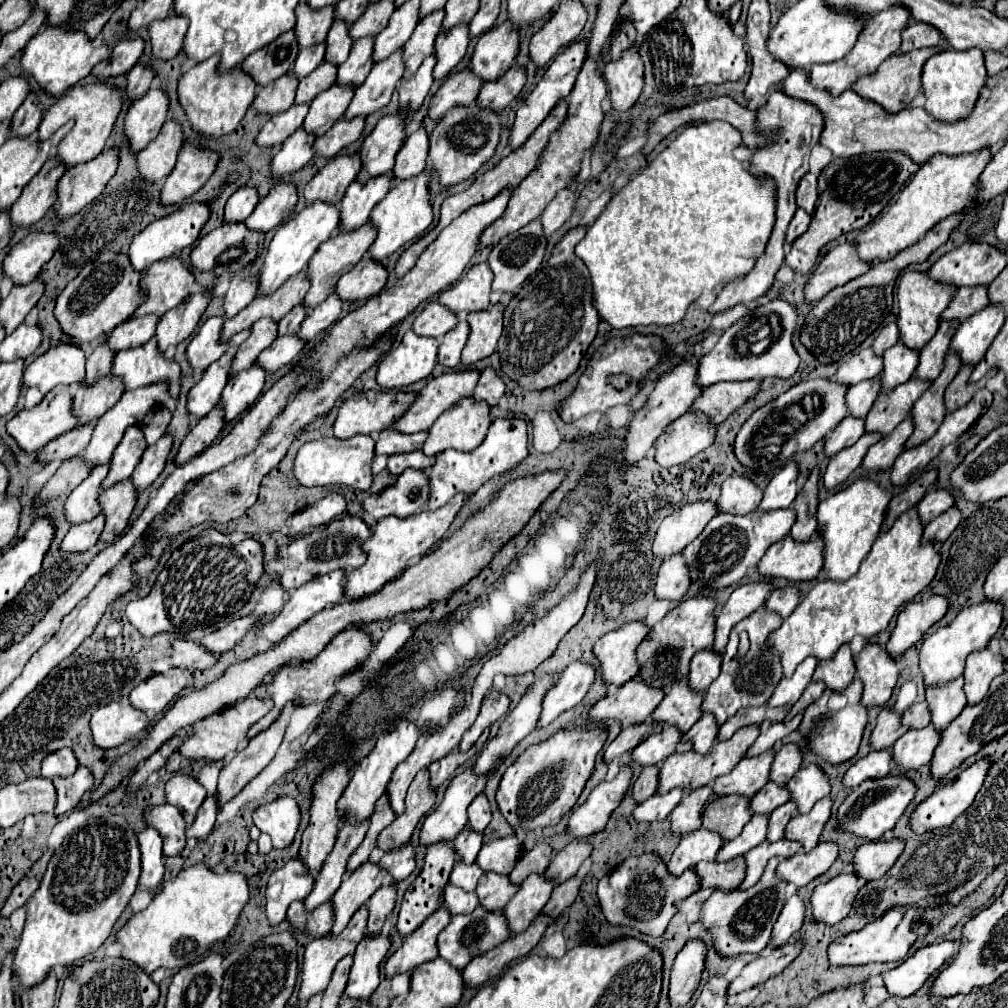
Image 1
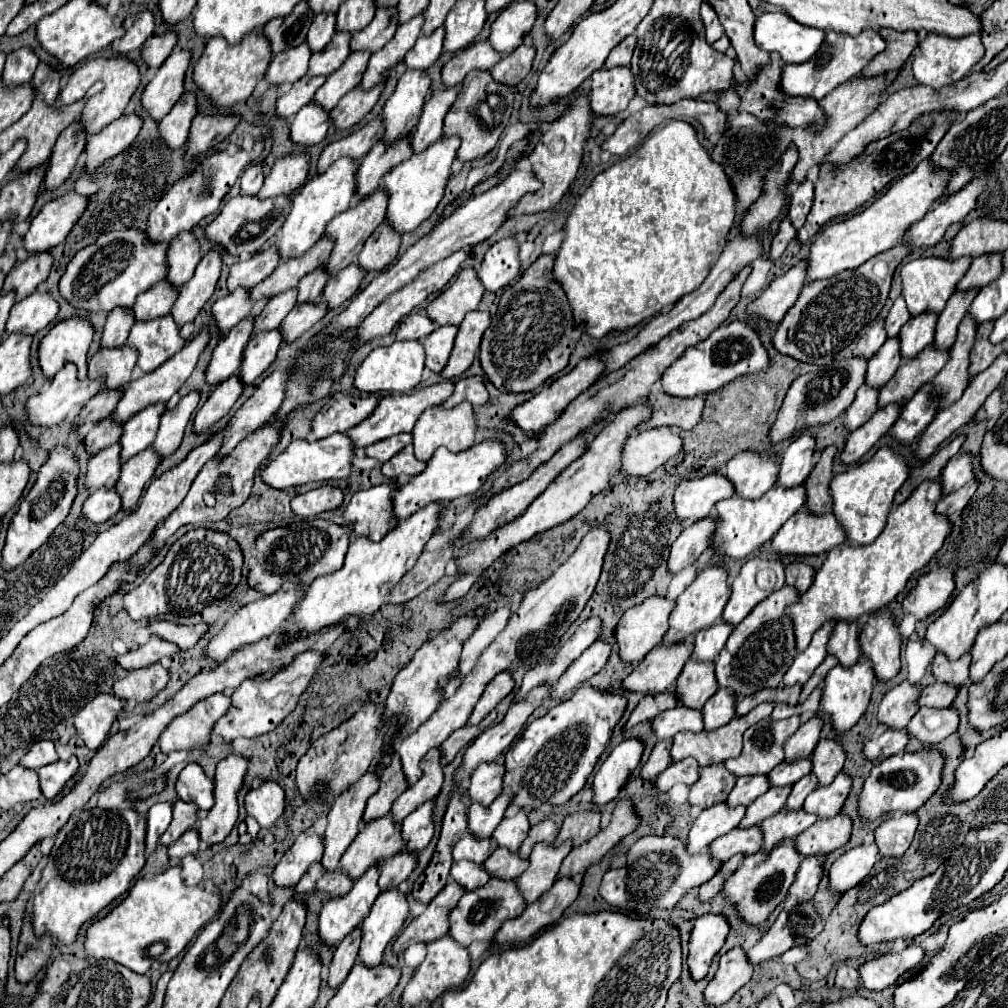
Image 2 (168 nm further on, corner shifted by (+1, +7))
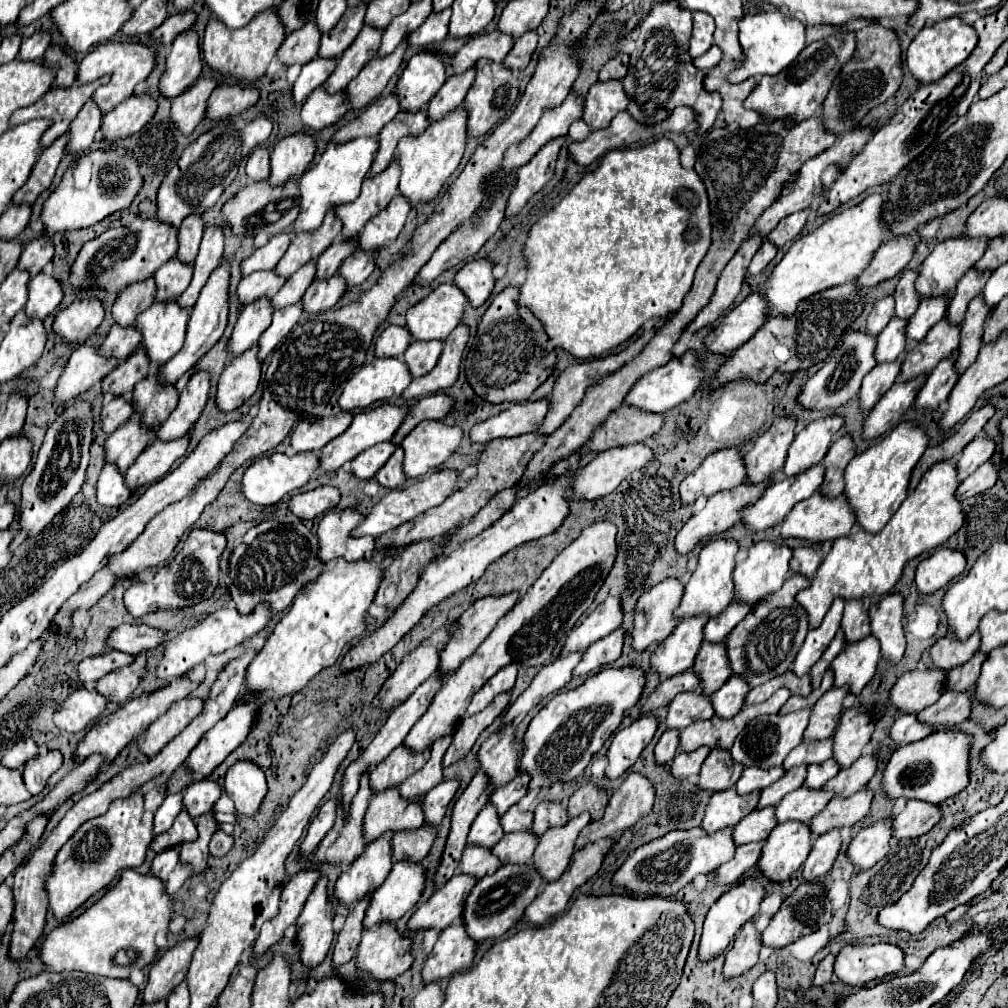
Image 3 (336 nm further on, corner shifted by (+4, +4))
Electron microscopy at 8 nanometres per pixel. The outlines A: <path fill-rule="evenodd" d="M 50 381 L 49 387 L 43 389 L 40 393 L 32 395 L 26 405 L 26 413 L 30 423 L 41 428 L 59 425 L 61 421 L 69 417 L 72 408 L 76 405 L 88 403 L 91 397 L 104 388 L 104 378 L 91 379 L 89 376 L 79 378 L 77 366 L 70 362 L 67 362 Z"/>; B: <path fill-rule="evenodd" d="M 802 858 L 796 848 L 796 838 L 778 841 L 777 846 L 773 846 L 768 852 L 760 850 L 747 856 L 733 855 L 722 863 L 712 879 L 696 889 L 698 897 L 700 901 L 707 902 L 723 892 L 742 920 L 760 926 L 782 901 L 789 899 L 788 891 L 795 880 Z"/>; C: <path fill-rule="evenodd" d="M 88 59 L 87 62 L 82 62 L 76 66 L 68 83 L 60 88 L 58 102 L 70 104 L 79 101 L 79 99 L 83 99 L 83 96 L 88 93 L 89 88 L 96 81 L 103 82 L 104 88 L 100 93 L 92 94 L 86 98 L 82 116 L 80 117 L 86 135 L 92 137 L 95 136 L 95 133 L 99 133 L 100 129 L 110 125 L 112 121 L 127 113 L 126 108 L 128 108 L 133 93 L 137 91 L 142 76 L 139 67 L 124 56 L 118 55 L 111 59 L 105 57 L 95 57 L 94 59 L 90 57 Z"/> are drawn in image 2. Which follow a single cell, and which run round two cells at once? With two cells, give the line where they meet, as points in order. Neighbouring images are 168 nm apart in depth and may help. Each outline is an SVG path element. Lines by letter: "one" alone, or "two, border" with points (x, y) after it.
A: one
B: two, border (744, 856), (735, 870), (726, 879), (723, 891)
C: one

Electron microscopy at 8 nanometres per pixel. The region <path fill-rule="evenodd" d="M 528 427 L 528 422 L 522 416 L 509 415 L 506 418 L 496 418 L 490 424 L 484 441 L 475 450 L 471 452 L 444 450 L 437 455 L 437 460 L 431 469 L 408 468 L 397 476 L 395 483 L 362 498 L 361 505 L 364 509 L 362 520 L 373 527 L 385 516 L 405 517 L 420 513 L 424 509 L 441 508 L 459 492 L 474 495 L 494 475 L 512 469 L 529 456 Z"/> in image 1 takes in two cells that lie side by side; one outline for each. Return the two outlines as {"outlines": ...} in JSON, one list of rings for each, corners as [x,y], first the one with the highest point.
{"outlines":[[[[522,416],[498,417],[490,424],[484,441],[475,450],[459,452],[449,449],[438,454],[436,462],[428,470],[431,489],[427,509],[433,510],[445,506],[459,492],[474,495],[494,475],[512,469],[518,463],[522,463],[529,456],[528,427],[528,422]]],[[[408,468],[397,477],[398,479],[395,483],[388,485],[382,491],[362,498],[361,505],[364,509],[364,514],[361,517],[370,527],[376,525],[385,516],[405,517],[427,509],[431,489],[429,471],[427,469]]]]}

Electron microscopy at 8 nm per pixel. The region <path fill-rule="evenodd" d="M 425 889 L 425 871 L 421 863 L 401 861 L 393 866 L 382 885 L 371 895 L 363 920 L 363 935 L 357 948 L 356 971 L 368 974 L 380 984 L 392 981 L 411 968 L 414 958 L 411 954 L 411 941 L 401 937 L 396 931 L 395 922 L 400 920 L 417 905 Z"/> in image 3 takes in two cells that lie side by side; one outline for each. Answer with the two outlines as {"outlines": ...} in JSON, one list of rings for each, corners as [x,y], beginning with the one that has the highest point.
{"outlines":[[[[393,863],[382,885],[370,897],[363,920],[363,931],[400,920],[417,905],[424,889],[425,871],[421,863]]],[[[386,923],[363,931],[355,958],[356,971],[368,974],[380,984],[404,974],[414,961],[411,941],[399,935],[395,923]]]]}

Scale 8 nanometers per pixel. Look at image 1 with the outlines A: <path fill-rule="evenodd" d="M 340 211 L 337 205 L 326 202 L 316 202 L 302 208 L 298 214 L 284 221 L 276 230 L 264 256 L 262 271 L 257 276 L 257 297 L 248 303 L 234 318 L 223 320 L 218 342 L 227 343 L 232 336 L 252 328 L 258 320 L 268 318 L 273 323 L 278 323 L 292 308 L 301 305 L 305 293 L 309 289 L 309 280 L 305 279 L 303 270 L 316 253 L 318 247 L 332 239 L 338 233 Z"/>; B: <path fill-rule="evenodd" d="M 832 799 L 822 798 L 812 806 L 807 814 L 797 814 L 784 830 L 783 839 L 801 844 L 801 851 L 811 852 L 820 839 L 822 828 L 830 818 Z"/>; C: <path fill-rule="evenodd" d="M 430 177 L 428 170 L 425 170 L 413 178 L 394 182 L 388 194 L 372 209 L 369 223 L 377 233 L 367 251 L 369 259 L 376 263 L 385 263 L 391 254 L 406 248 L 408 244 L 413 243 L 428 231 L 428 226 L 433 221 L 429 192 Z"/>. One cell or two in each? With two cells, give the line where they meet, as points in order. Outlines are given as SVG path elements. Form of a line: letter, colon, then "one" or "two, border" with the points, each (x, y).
A: two, border (301, 274), (288, 279), (274, 292), (256, 297)
B: one
C: one

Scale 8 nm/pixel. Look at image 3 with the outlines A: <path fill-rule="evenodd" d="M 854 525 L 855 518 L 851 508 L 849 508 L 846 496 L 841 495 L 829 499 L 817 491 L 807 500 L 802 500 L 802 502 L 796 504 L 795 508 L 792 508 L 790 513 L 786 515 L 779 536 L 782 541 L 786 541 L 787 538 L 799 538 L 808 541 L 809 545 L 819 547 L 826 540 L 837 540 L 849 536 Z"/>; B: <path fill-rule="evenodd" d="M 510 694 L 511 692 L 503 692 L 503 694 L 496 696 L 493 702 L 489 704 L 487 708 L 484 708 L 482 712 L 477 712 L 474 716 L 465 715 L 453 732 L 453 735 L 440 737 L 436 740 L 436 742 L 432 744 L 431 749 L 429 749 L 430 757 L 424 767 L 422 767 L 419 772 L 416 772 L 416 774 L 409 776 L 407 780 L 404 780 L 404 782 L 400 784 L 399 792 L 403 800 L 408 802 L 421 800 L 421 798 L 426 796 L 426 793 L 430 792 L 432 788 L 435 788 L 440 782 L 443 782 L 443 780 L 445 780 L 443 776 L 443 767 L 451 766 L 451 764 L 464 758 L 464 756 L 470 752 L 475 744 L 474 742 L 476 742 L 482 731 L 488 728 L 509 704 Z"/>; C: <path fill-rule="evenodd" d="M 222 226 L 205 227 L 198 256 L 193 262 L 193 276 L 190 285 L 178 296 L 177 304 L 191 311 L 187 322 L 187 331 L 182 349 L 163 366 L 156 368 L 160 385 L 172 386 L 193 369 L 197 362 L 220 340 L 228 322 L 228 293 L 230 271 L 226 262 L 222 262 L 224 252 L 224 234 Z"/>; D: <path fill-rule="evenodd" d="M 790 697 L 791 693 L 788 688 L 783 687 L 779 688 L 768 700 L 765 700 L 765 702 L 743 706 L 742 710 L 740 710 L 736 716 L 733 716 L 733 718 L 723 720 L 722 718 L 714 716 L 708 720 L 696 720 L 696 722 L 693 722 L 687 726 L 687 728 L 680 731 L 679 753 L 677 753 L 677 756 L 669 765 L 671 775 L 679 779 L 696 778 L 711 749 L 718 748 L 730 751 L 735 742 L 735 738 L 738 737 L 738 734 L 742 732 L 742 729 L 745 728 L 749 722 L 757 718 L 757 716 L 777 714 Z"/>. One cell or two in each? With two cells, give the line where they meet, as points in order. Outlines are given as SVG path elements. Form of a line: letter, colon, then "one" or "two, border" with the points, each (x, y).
A: one
B: two, border (453, 735), (442, 756), (443, 766)
C: two, border (222, 262), (207, 277), (192, 304), (191, 310)
D: two, border (710, 749), (706, 746), (701, 746), (691, 751), (679, 751)

